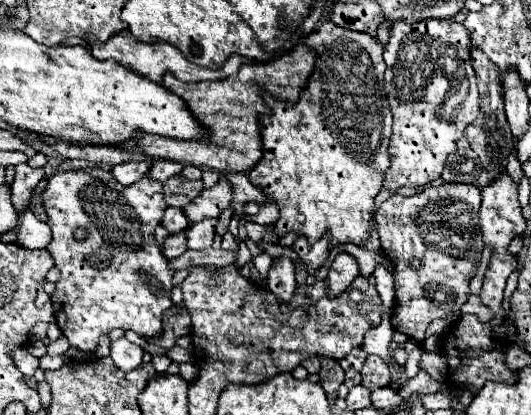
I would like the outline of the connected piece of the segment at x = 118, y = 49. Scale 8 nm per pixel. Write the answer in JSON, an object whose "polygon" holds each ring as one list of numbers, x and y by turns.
{"polygon":[[116,34,112,36,108,42,100,42,100,40,94,40,94,36,86,36,86,42,94,54,94,58,98,60,116,60,120,64,124,64,126,68,138,72,140,76,146,76,148,80,152,82,162,82,162,74,174,74,178,80,182,82,202,82,202,80,222,80,226,76,232,76,234,72,238,72,240,64,244,62,252,62,248,58,242,58,242,56,230,56,230,60,226,60,224,68,222,70,208,70,208,68,202,68,198,64,192,64,188,62,182,52,178,52,174,46,166,44,166,42,160,42,160,44,144,44,144,42,138,42,136,38,132,36,122,36,122,34]]}

